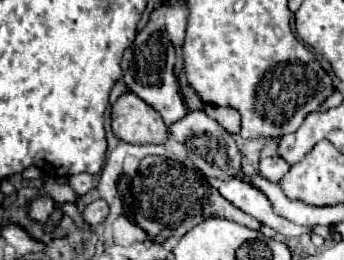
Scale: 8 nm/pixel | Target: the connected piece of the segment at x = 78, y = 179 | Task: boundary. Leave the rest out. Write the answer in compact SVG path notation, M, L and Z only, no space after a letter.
M74 174L68 178L68 184L72 186L72 190L78 194L78 196L84 196L90 188L92 188L92 176L90 174Z

